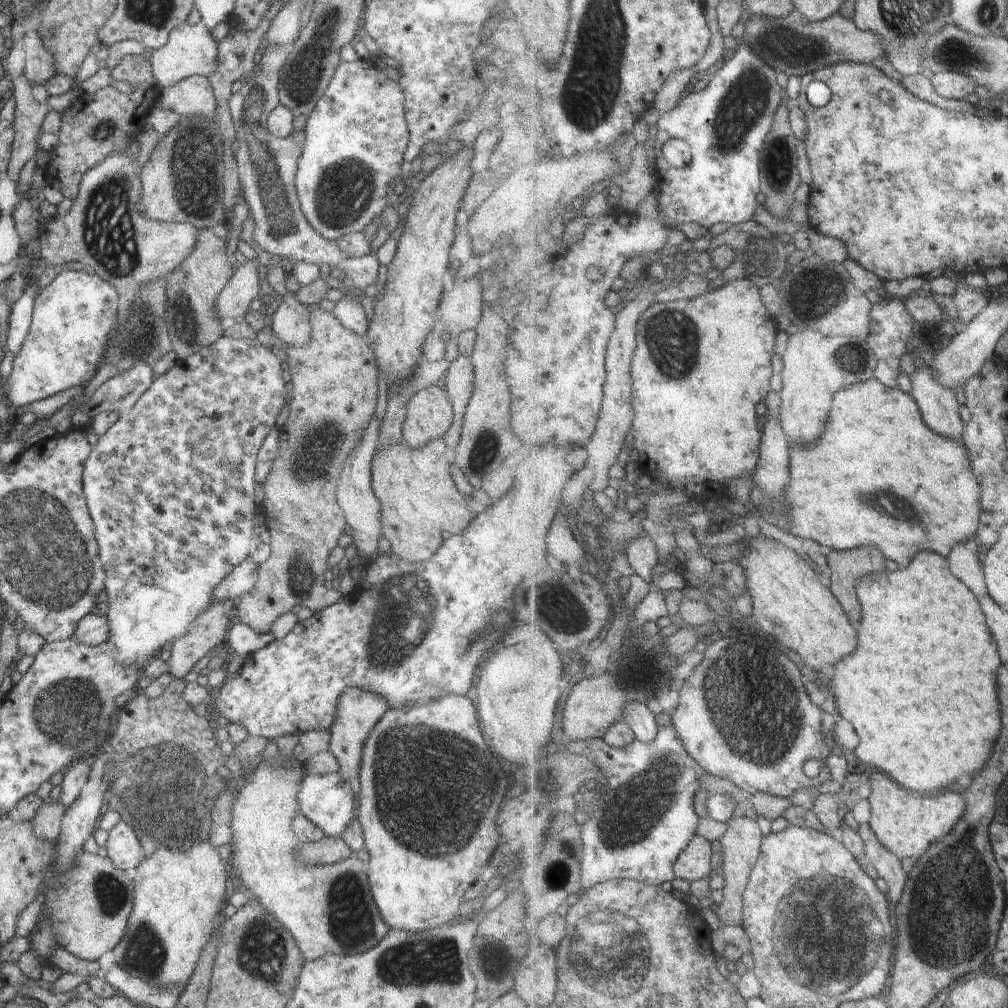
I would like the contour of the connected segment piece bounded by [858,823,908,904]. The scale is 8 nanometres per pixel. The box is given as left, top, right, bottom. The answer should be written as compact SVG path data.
M861 824L858 832L864 840L873 869L880 872L880 876L890 884L890 900L898 904L904 898L904 888L908 884L908 874L902 866L902 860L882 844L869 824Z

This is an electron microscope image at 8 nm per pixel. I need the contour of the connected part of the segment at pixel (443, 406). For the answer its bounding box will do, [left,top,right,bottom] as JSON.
[404,384,453,449]

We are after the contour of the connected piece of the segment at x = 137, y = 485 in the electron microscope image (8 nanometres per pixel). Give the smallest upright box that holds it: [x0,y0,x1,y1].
[82,336,288,670]

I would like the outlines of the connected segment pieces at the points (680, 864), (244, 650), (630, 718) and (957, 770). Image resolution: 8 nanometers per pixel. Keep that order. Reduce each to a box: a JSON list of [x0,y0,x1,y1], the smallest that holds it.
[[675,835,715,883],[224,623,274,658],[625,703,661,743],[836,551,1005,792]]

